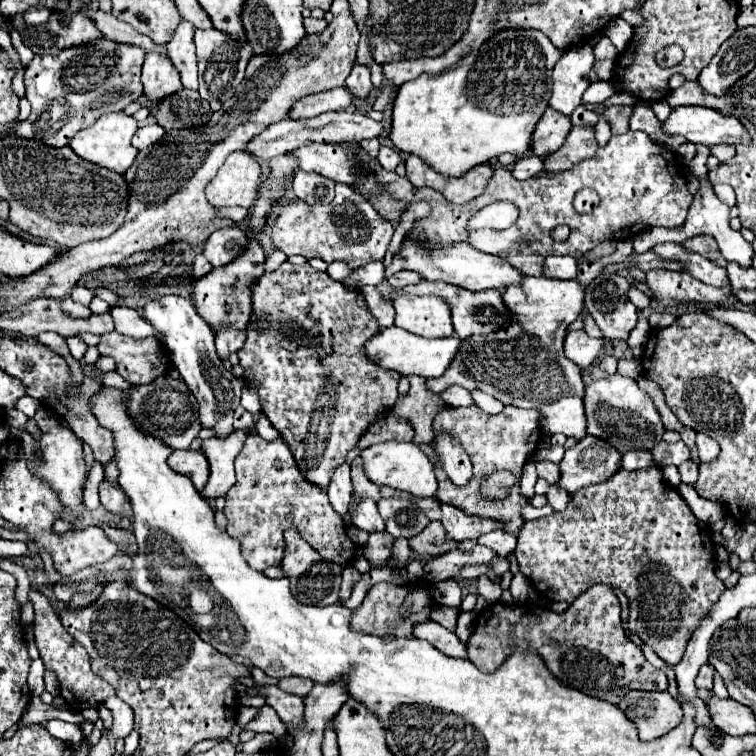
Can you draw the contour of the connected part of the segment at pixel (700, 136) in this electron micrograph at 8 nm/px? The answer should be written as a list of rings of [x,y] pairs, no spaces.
[[[680,106],[662,128],[666,134],[680,134],[694,144],[750,144],[750,134],[736,116],[706,106]]]

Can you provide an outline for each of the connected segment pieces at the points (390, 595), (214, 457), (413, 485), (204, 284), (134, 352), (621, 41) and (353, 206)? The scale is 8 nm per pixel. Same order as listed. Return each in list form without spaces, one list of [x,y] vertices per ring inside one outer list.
[[[388,582],[374,584],[368,590],[362,606],[354,610],[350,628],[372,636],[384,636],[386,632],[390,632],[396,636],[410,638],[414,624],[430,618],[430,608],[426,608],[420,614],[412,614],[408,620],[402,620],[398,610],[406,594],[408,594],[408,588],[404,586],[394,586]]]
[[[236,430],[228,436],[228,440],[202,440],[202,452],[210,464],[210,478],[202,490],[204,498],[212,500],[216,496],[226,496],[226,492],[234,486],[234,458],[242,450],[246,436],[248,432]]]
[[[390,442],[390,444],[378,444],[372,448],[366,448],[362,452],[362,460],[364,460],[366,478],[378,486],[388,486],[422,498],[436,494],[438,482],[434,476],[434,466],[428,460],[428,456],[420,450],[420,446],[416,446],[414,442],[404,442],[404,444]]]
[[[232,260],[224,268],[212,268],[210,274],[192,284],[196,310],[214,330],[230,324],[246,328],[252,314],[252,284],[256,284],[260,274],[264,274],[264,260]]]
[[[108,332],[100,336],[98,350],[102,356],[114,358],[116,372],[132,384],[150,384],[170,366],[170,360],[156,338],[134,340],[118,332]]]
[[[614,18],[608,26],[606,26],[606,32],[604,32],[610,40],[612,40],[612,44],[622,52],[626,46],[628,46],[628,42],[632,40],[632,26],[628,24],[628,22],[624,22],[622,18]]]
[[[336,184],[336,196],[326,206],[300,204],[300,200],[286,204],[272,226],[272,242],[286,256],[302,254],[308,260],[320,258],[328,264],[344,262],[352,270],[368,262],[382,262],[392,234],[392,224],[386,222],[360,192],[346,184]]]

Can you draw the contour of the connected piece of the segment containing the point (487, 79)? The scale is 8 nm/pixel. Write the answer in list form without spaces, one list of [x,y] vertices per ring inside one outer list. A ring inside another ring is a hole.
[[[508,28],[508,30],[500,30],[494,34],[494,40],[488,40],[480,46],[480,50],[476,54],[470,54],[470,56],[464,56],[454,68],[450,70],[444,70],[442,74],[436,74],[436,76],[428,76],[428,74],[422,74],[418,76],[416,80],[412,82],[406,82],[398,88],[398,94],[396,94],[396,100],[394,100],[394,112],[392,112],[392,130],[390,130],[390,140],[392,144],[400,150],[400,152],[406,152],[406,154],[414,154],[418,158],[422,158],[430,168],[434,168],[436,172],[444,174],[444,176],[452,176],[452,178],[460,178],[464,176],[466,172],[470,172],[474,166],[478,164],[484,164],[488,162],[490,158],[496,158],[504,152],[512,152],[516,156],[522,156],[530,150],[530,138],[532,138],[532,132],[534,132],[534,126],[536,122],[540,120],[540,116],[544,114],[544,110],[548,108],[548,100],[550,100],[550,94],[552,94],[552,68],[556,66],[556,62],[564,56],[564,50],[556,48],[550,38],[538,30],[530,30],[530,28]]]

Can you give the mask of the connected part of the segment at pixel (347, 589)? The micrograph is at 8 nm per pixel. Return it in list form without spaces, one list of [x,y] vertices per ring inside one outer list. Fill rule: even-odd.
[[[346,566],[344,568],[344,572],[342,572],[342,590],[340,590],[340,604],[344,604],[348,598],[350,598],[350,594],[352,594],[352,588],[354,588],[354,584],[360,580],[360,572],[358,570],[354,570],[354,568],[350,568],[350,566]]]

